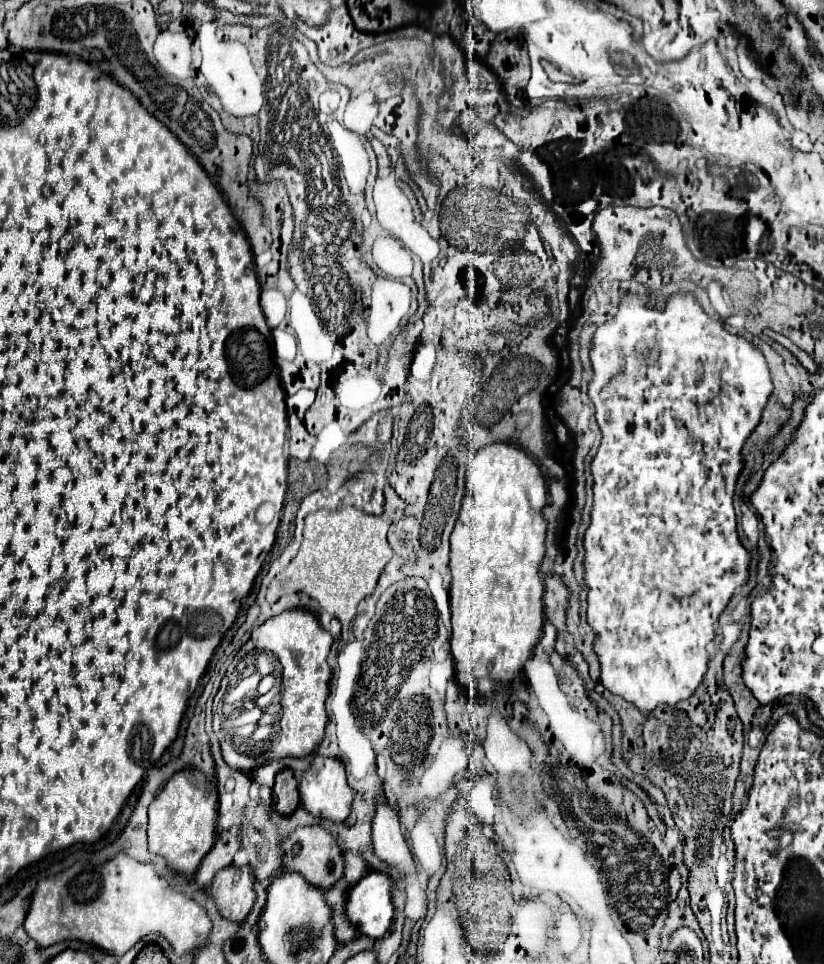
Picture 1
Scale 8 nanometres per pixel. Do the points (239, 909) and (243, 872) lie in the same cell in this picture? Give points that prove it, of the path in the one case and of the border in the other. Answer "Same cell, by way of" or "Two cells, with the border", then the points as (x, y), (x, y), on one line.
Same cell, by way of (240, 891)

